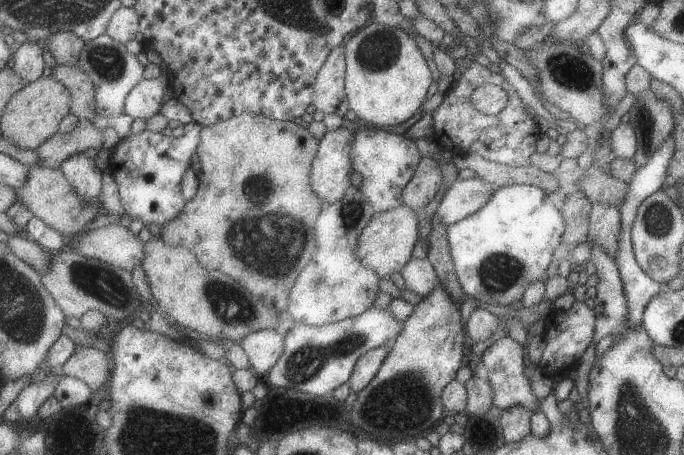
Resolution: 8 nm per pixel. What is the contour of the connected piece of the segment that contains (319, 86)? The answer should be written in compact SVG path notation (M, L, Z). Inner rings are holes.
M343 43L331 49L323 66L313 82L313 102L315 109L324 114L343 117L349 110L344 92L344 50Z

